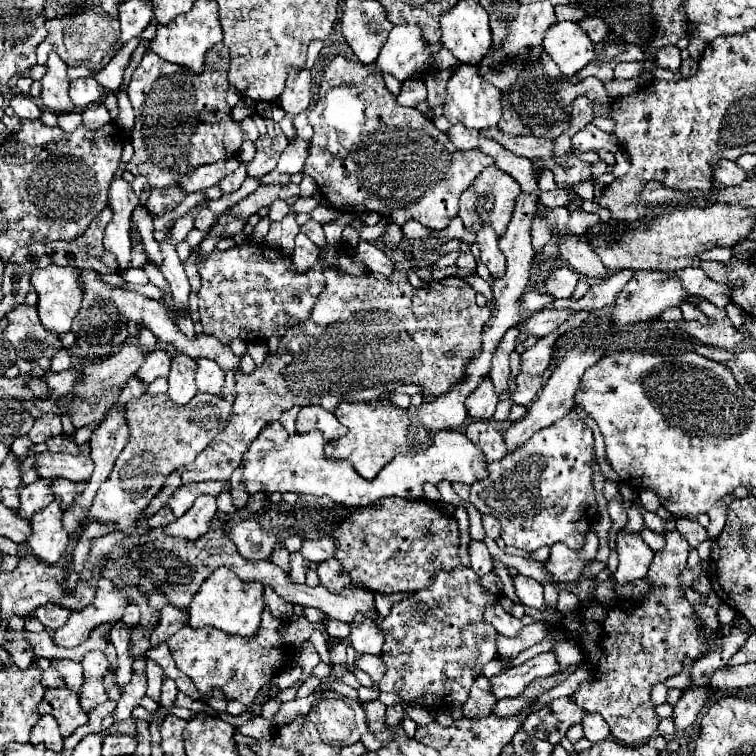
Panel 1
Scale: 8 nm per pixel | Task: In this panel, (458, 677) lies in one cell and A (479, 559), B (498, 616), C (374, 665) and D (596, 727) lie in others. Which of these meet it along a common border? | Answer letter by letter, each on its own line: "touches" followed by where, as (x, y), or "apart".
A: touches (475, 572)
B: touches (488, 621)
C: touches (384, 666)
D: apart

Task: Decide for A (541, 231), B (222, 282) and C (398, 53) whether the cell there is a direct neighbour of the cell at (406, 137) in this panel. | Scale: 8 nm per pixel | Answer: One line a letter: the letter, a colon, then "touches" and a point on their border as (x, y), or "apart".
A: apart
B: touches (349, 212)
C: touches (376, 70)

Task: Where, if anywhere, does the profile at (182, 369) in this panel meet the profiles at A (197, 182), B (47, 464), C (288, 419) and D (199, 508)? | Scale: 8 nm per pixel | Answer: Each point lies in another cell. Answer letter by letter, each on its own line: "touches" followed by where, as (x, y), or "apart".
A: apart
B: apart
C: apart
D: apart

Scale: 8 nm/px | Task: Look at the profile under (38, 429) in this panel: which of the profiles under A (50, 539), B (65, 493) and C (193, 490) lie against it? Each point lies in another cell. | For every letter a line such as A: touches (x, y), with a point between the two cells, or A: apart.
A: apart
B: apart
C: apart

